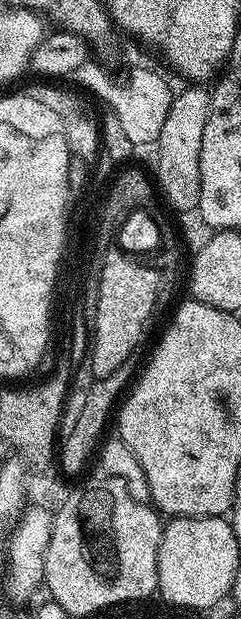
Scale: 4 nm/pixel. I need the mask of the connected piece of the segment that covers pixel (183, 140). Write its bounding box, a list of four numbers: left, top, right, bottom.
[153,85,211,213]

